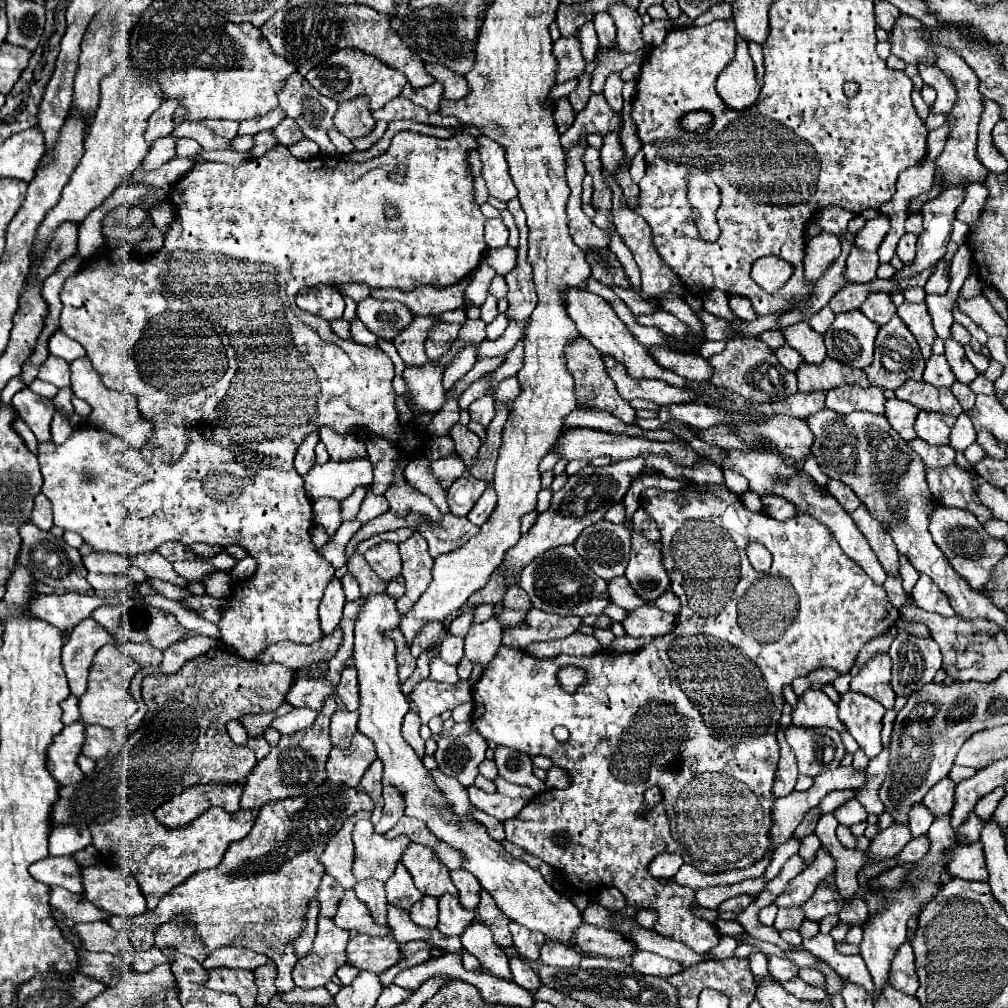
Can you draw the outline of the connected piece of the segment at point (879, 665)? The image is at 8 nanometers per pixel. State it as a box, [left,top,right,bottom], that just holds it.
[851,654,895,710]

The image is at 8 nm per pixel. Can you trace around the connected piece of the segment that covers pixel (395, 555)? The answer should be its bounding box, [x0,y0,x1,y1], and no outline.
[365,542,401,580]

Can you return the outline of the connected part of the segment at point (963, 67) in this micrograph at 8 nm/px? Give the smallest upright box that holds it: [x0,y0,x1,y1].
[935,48,987,190]

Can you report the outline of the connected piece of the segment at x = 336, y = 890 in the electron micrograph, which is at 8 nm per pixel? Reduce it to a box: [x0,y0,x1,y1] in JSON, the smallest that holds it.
[317,876,341,918]

